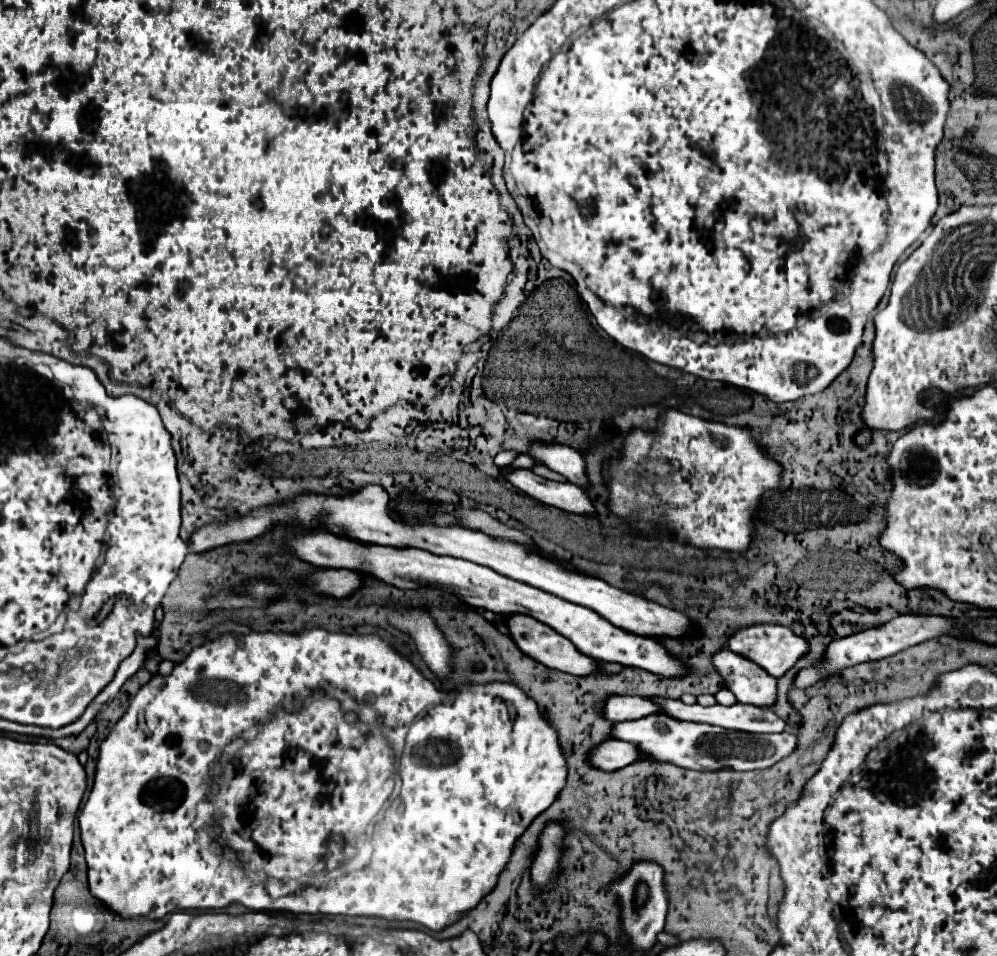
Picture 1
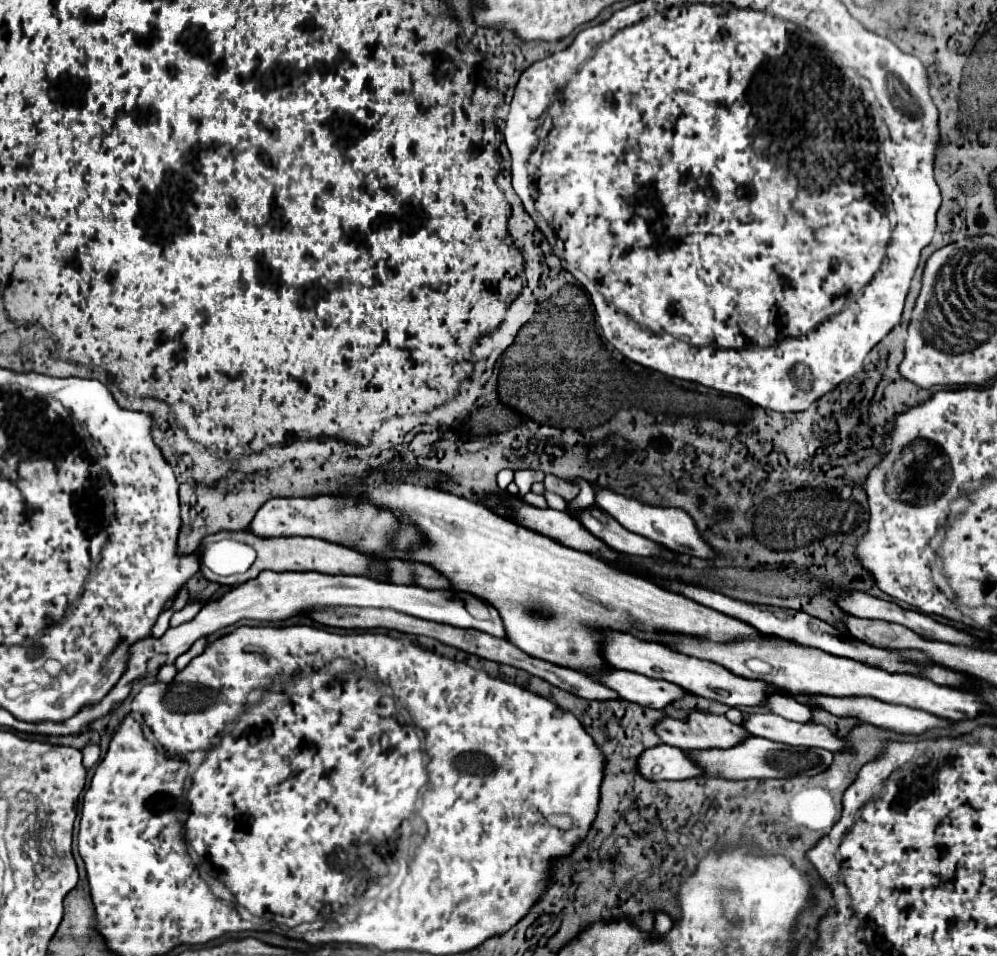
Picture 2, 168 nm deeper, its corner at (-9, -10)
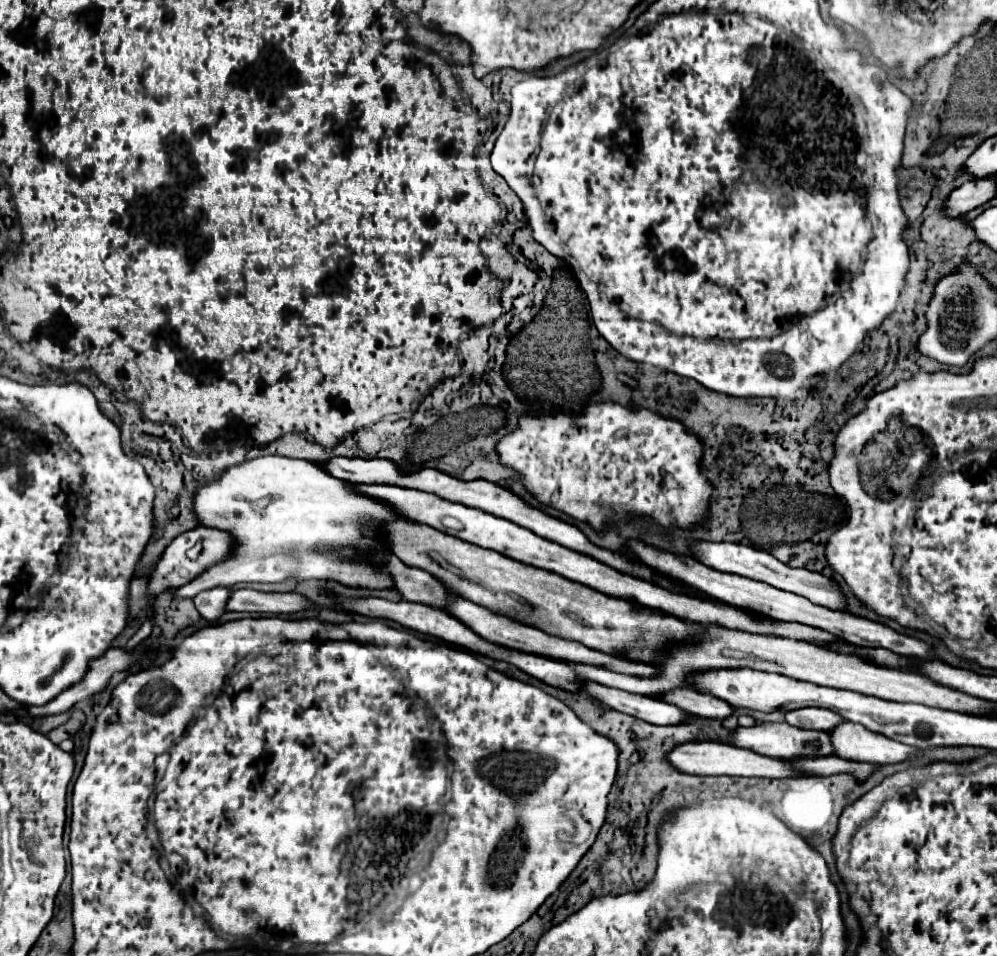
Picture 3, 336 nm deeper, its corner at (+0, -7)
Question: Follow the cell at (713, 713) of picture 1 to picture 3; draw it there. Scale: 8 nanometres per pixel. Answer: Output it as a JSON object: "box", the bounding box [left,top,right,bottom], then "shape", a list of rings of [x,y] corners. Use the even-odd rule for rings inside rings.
{"box":[827,721,915,763],"shape":[[[849,721],[829,729],[827,735],[835,755],[859,763],[897,763],[915,751],[915,747],[901,745],[885,735],[873,733]]]}

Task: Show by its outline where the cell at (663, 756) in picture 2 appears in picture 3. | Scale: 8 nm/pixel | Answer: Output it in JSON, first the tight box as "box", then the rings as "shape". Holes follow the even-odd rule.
{"box":[667,741,797,777],"shape":[[[697,741],[697,743],[681,743],[675,745],[667,755],[667,763],[681,773],[689,775],[737,775],[737,777],[797,777],[797,773],[781,759],[771,759],[765,755],[757,755],[749,749],[739,749],[727,743],[717,741]]]}

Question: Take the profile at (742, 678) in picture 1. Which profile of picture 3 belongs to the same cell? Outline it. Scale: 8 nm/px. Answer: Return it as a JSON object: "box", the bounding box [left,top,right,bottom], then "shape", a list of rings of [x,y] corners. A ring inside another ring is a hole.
{"box":[785,707,843,731],"shape":[[[805,707],[805,709],[793,709],[785,711],[785,721],[799,729],[817,729],[817,731],[829,731],[829,727],[835,727],[837,723],[843,723],[841,715],[819,709],[819,707]]]}

